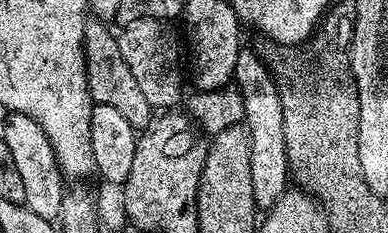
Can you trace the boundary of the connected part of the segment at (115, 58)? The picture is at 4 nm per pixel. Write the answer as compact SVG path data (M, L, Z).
M89 17L84 23L84 63L86 64L86 76L88 77L88 91L95 104L110 104L121 116L126 116L130 124L137 128L143 128L152 121L154 107L142 96L138 89L138 80L130 73L130 67L126 59L122 57L120 39L114 33L107 21Z

